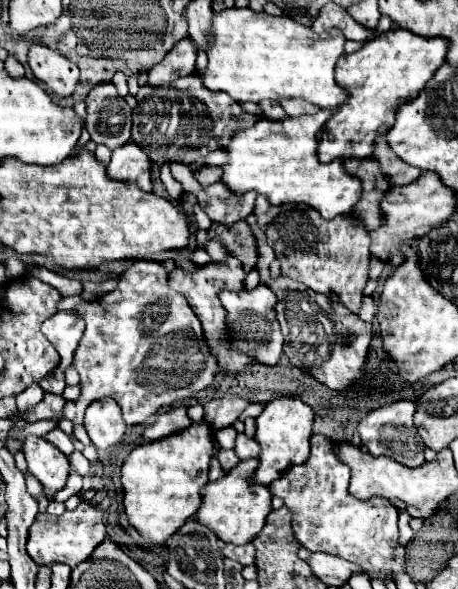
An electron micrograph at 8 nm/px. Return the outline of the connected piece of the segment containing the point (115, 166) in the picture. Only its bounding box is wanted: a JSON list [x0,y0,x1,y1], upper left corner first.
[108,143,152,191]

